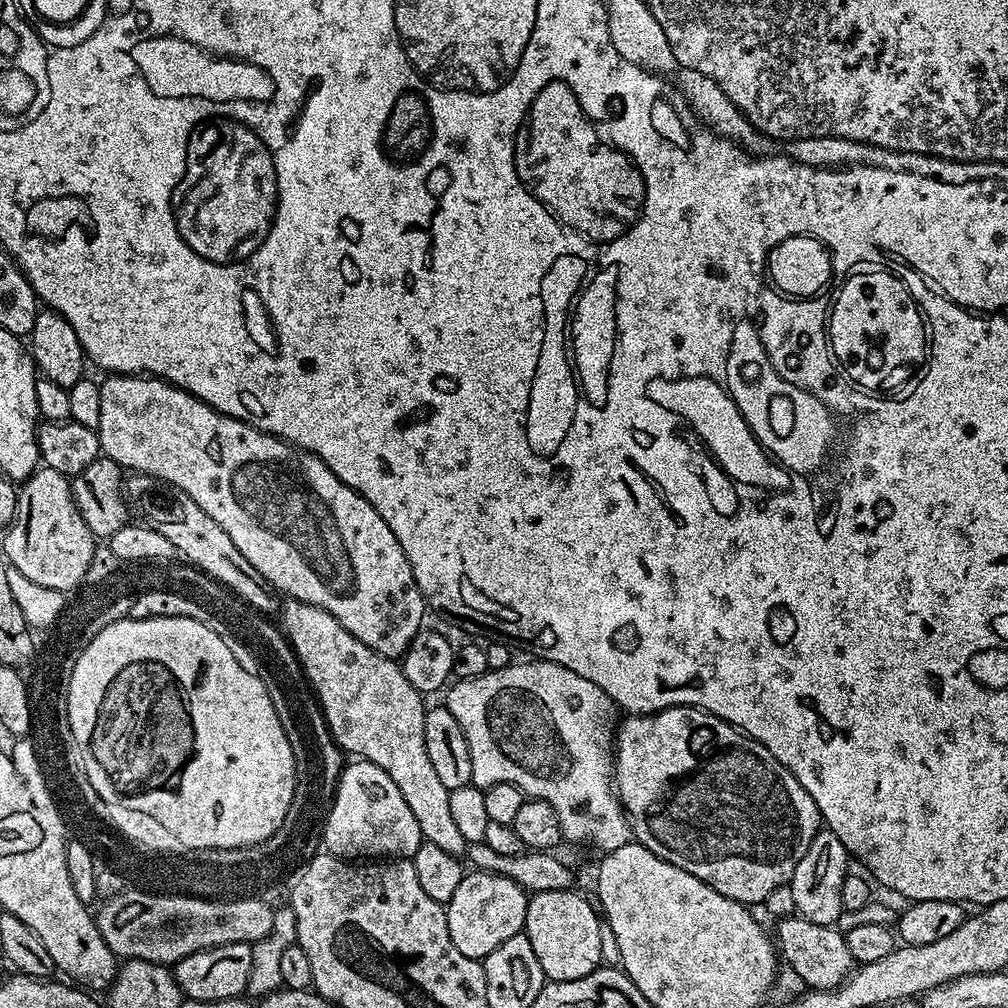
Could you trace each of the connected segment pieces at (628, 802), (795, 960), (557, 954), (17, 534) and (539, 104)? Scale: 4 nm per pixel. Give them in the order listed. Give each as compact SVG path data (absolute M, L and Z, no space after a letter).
M663 708L655 714L628 714L623 718L625 720L621 724L619 721L614 732L614 791L624 807L635 843L646 846L646 850L658 854L658 858L694 874L694 878L702 878L702 882L718 890L718 894L745 906L763 905L764 899L778 890L778 886L791 885L794 866L798 866L798 862L802 862L802 854L810 850L810 842L814 842L817 832L821 831L822 821L814 798L806 794L798 778L794 778L794 774L790 774L790 770L786 770L786 766L782 766L782 762L778 762L766 746L703 708Z
M799 914L787 916L775 925L775 941L783 963L798 974L801 985L812 990L830 990L847 980L854 971L854 961L850 949L846 947L844 933L831 924L810 922Z
M572 888L529 895L523 935L530 938L530 947L538 957L538 966L542 966L549 981L586 978L586 974L601 967L605 933L602 931L601 917L593 901L589 900L579 896Z
M40 466L19 485L18 491L16 517L3 533L3 559L21 574L26 574L30 582L71 593L79 588L90 566L90 558L97 550L98 540L86 526L74 502L69 477Z
M551 80L536 95L516 132L514 166L529 194L542 202L565 228L593 242L607 242L617 240L636 223L644 209L644 179L636 163L619 148L613 148L602 138L597 125L595 128L592 124L595 123L582 110L570 86L561 80Z

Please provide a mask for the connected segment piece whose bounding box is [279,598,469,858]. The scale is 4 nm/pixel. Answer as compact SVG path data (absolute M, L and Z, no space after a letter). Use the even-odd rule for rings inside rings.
M288 598L283 602L285 604L280 612L279 623L300 661L333 739L345 753L353 752L353 757L368 760L390 774L390 782L394 782L402 798L406 798L406 806L410 806L410 811L414 813L420 835L427 843L439 846L451 856L463 857L468 850L468 840L462 838L462 833L454 822L454 814L450 810L450 790L442 786L442 781L438 779L438 773L430 762L430 754L426 754L426 703L420 697L419 690L408 681L407 674L396 665L399 663L393 657L378 654L370 650L370 646L358 642L358 638L354 638L354 634L350 634L350 630L346 630L338 618L334 618L334 614L301 600Z

